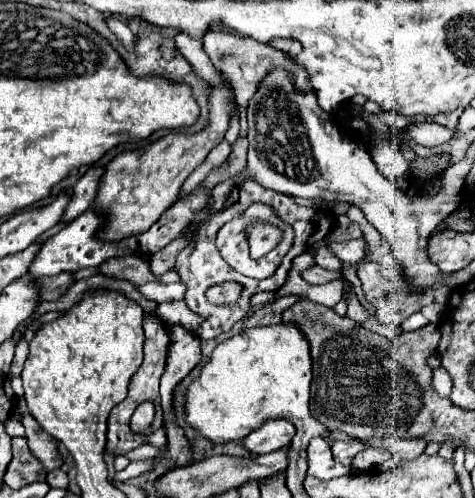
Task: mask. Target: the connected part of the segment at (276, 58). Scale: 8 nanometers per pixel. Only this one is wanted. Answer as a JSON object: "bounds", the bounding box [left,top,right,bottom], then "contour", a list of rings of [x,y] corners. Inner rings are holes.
{"bounds":[202,28,312,137],"contour":[[[210,28],[204,36],[202,36],[202,44],[206,54],[210,56],[212,64],[222,72],[222,76],[228,80],[228,84],[234,88],[236,94],[236,104],[240,110],[240,133],[239,136],[244,137],[248,133],[247,123],[247,105],[248,100],[252,98],[252,94],[256,92],[256,86],[260,82],[260,78],[264,78],[264,74],[268,74],[268,70],[272,66],[288,66],[294,82],[302,88],[302,90],[312,90],[312,86],[308,86],[308,76],[304,74],[304,70],[300,70],[300,66],[296,66],[294,58],[290,58],[288,54],[274,50],[272,46],[264,44],[264,42],[256,42],[252,38],[242,38],[238,34],[230,34],[224,30],[214,30]]]}

